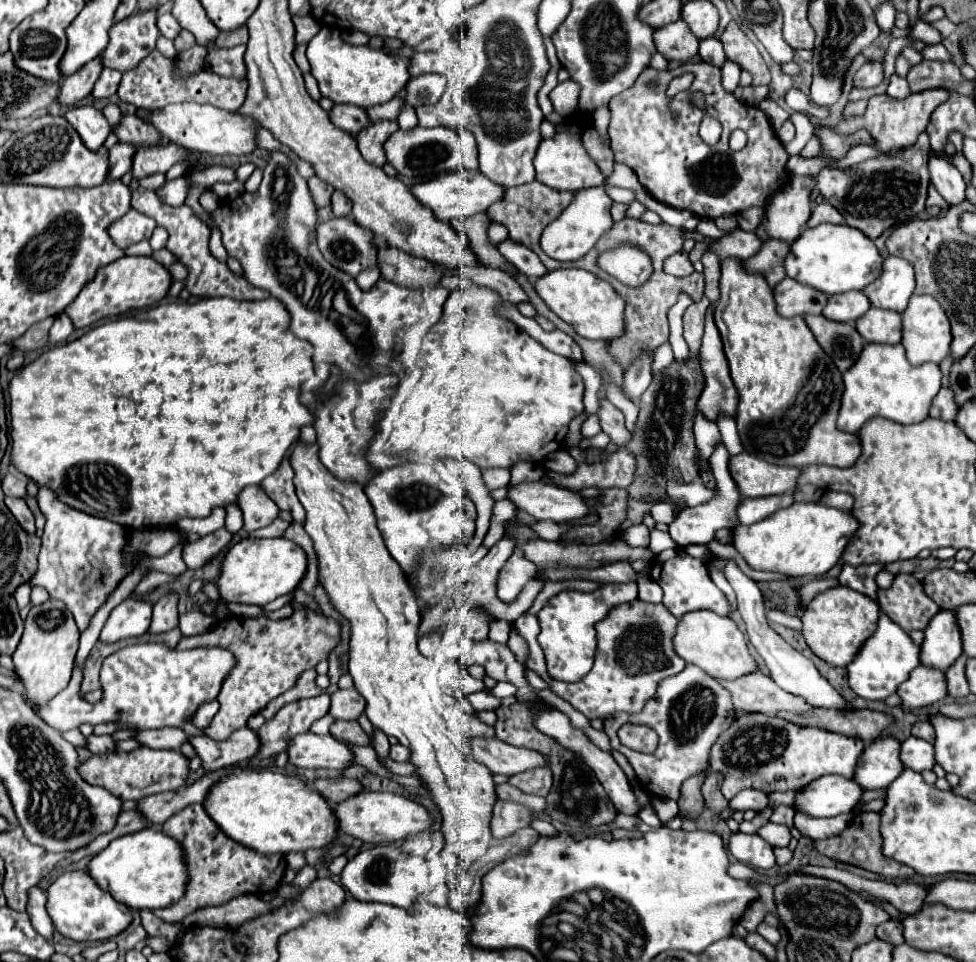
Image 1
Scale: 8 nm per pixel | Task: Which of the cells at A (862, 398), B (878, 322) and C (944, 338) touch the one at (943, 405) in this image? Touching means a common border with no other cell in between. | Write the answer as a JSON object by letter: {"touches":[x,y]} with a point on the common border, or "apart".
{"A":{"touches":[934,399]},"B":"apart","C":"apart"}

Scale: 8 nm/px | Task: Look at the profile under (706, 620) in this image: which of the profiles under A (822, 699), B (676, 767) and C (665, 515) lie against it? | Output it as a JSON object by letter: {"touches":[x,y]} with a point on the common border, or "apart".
{"A":{"touches":[745,634]},"B":{"touches":[701,670]},"C":"apart"}

